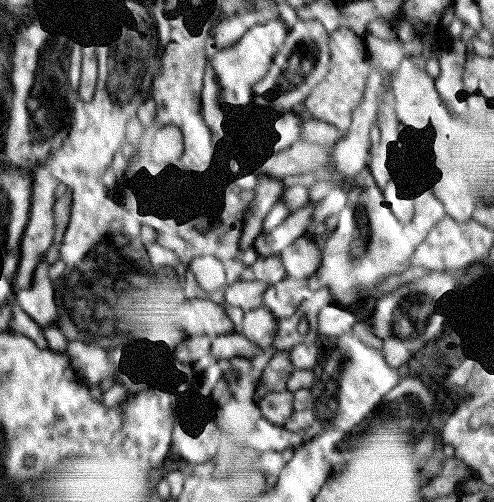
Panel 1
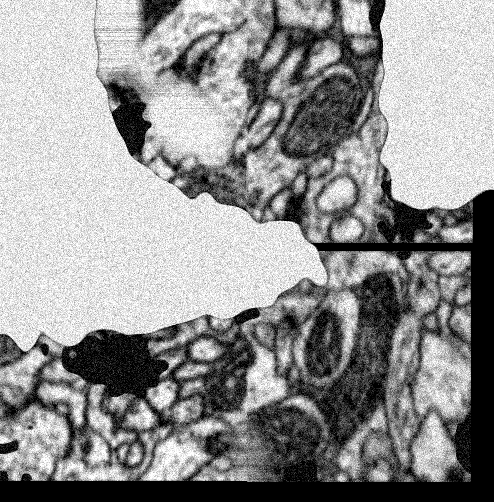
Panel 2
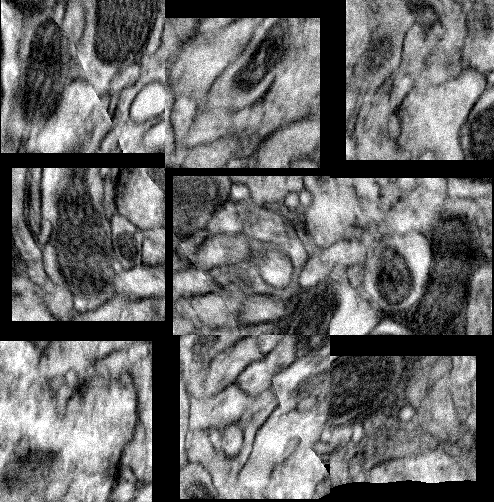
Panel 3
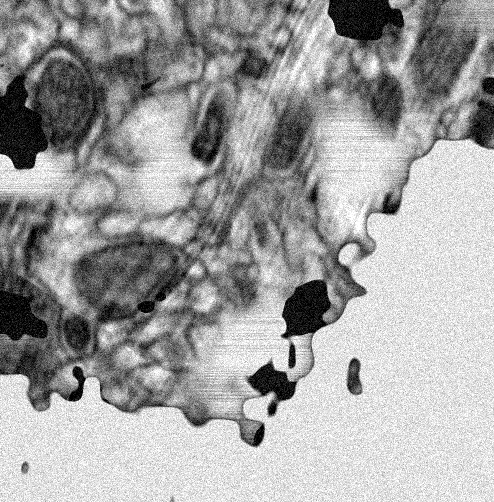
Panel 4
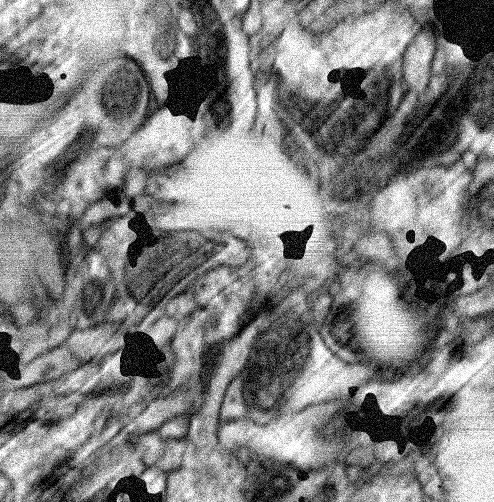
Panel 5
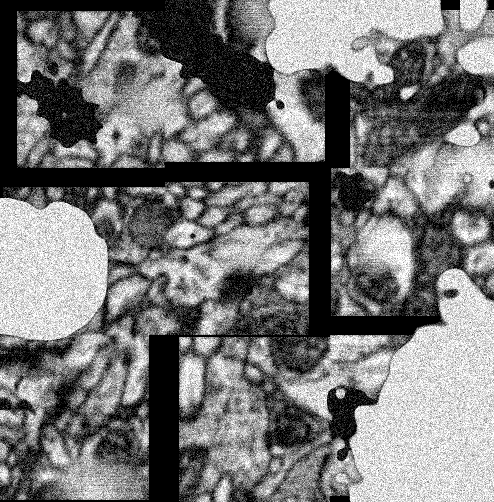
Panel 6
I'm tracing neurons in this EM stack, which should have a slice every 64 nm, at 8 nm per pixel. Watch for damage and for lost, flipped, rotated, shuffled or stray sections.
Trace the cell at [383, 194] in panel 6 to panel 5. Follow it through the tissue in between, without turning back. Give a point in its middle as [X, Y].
[372, 248]

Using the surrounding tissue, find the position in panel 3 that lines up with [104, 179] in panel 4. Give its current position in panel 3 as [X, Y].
[159, 87]

